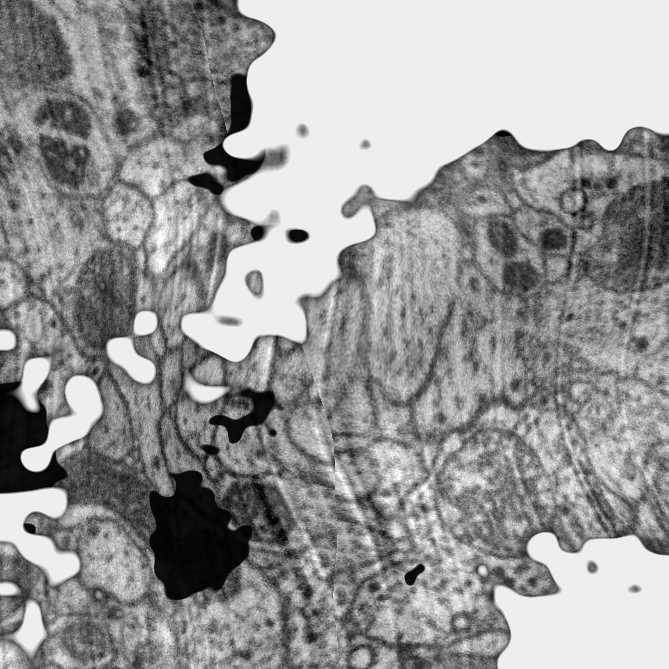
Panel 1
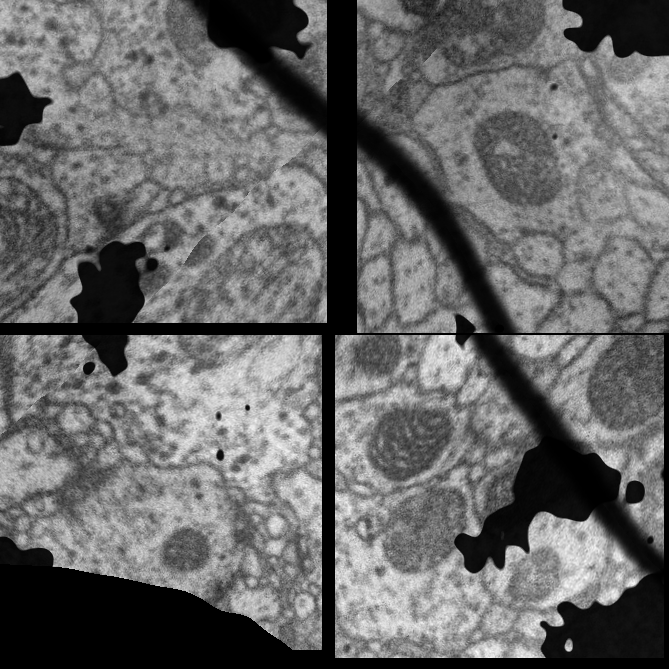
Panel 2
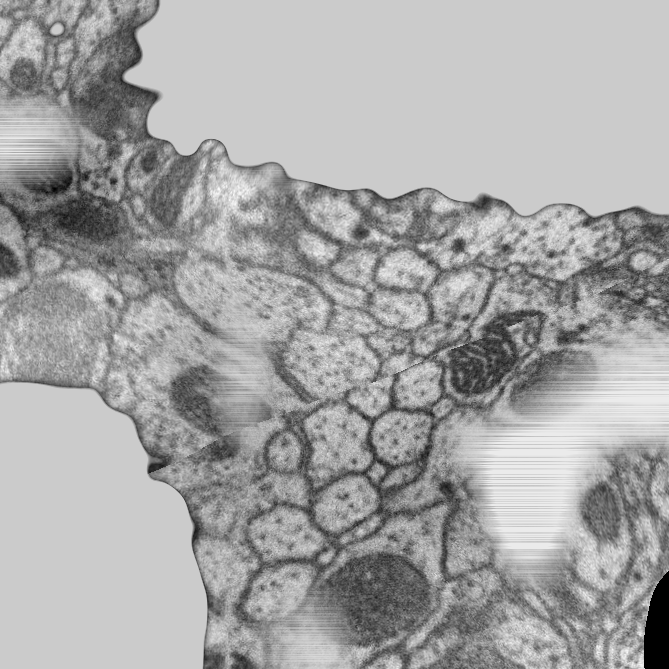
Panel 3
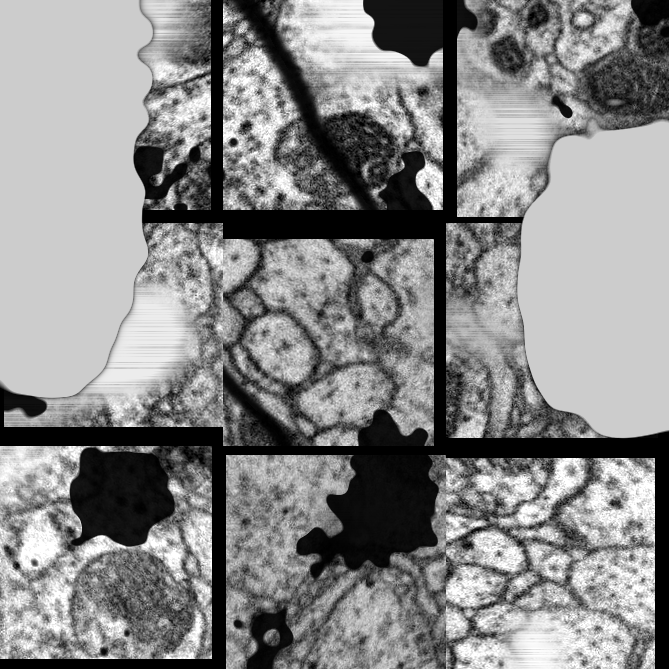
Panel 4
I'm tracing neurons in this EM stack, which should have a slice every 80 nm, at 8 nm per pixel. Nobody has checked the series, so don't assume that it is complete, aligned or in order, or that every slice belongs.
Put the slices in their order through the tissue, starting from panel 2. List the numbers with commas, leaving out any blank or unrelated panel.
2, 3, 4, 1

